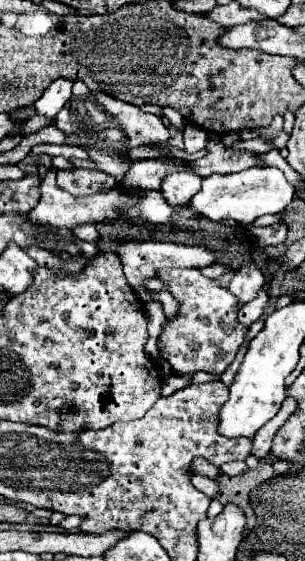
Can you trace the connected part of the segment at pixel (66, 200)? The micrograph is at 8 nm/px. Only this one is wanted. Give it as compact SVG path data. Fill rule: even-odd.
M56 169L48 171L40 189L42 189L40 203L28 213L28 223L36 223L36 225L74 229L74 227L80 227L86 223L96 225L96 223L108 223L114 219L136 219L136 221L140 219L140 221L148 221L148 223L170 223L172 215L176 211L170 203L166 203L162 193L154 191L154 189L152 191L128 191L128 189L114 187L110 191L100 191L98 195L74 197L56 185Z

